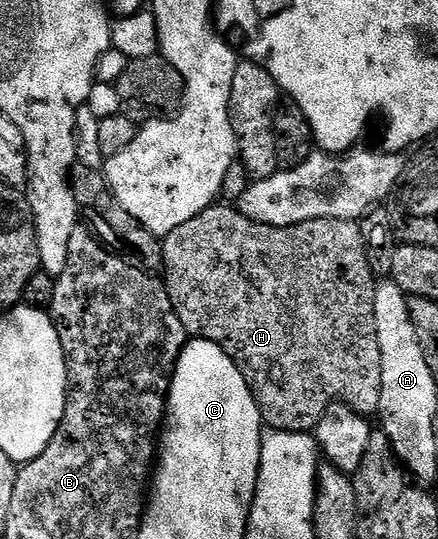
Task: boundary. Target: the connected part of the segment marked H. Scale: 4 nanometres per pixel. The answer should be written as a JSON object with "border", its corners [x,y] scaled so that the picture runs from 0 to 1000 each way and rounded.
{"border":[[[486,380],[452,395],[452,403],[434,403],[425,417],[406,417],[406,425],[372,438],[370,456],[374,534],[384,538],[397,581],[406,581],[406,596],[416,596],[422,623],[468,629],[498,640],[507,655],[516,655],[516,662],[543,677],[589,751],[596,779],[619,798],[719,801],[735,766],[744,766],[758,748],[785,748],[833,774],[856,772],[865,764],[872,744],[872,647],[854,603],[854,544],[863,518],[847,503],[820,412],[801,406],[719,406],[660,421],[628,421],[571,410],[571,403],[562,403],[537,382]]]}

